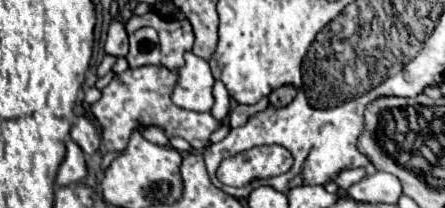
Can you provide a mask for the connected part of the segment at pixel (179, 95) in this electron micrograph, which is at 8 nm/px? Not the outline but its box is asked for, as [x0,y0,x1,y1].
[171,52,215,112]

